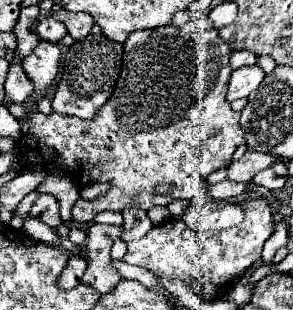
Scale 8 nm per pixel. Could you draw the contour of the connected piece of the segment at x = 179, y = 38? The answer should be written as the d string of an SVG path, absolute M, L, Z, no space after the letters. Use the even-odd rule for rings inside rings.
M162 26L160 30L140 30L140 32L132 32L130 38L128 38L126 44L124 44L124 62L122 62L124 66L122 66L120 78L118 78L118 82L116 82L116 88L114 88L114 92L112 92L112 96L110 96L110 102L106 102L106 104L96 112L96 116L94 116L92 120L80 120L80 118L76 118L76 116L64 116L64 114L56 114L56 112L52 112L52 114L48 114L48 116L42 114L42 112L38 112L38 110L28 112L26 120L20 122L20 124L22 124L22 138L16 142L16 144L18 144L18 160L20 160L22 168L24 168L24 170L46 170L46 172L52 172L52 166L62 166L64 172L66 172L66 176L70 176L70 178L76 182L76 186L80 186L80 188L84 188L86 184L108 182L110 188L106 190L106 194L100 194L100 196L94 198L94 200L84 200L84 198L76 200L76 204L72 206L72 220L78 222L78 224L92 222L94 216L96 216L98 212L102 212L102 210L116 210L116 212L120 212L120 210L124 210L124 208L128 208L128 206L136 206L136 208L140 208L140 210L150 210L152 206L158 206L158 204L166 206L166 204L170 204L172 200L194 200L194 198L196 198L196 200L202 200L202 198L206 198L206 178L208 178L214 170L228 166L230 160L232 160L234 150L244 142L244 132L242 132L240 126L238 126L240 114L230 108L230 102L226 104L226 86L228 86L230 74L232 74L232 70L236 70L236 68L252 66L252 64L258 62L258 56L256 56L254 52L250 52L250 50L236 50L236 52L232 52L232 56L230 56L230 52L232 52L232 50L228 48L228 44L226 44L224 40L220 40L220 38L216 38L216 40L210 38L210 42L208 42L206 38L198 38L198 42L196 42L196 38L182 34L176 26ZM162 182L174 184L176 190L174 190L170 196L156 196L156 194L154 194L154 186L156 186L156 184L162 184Z

